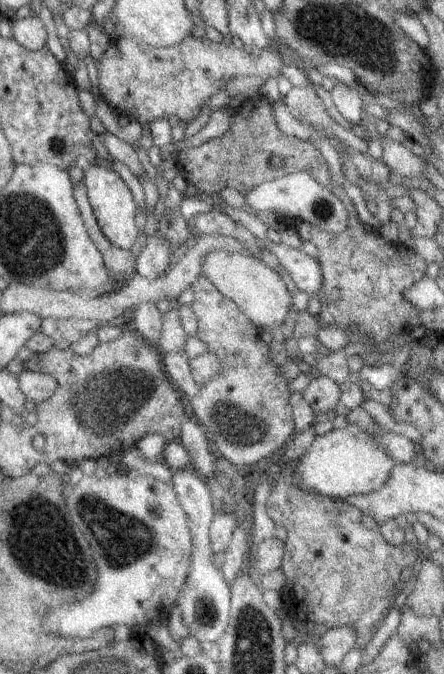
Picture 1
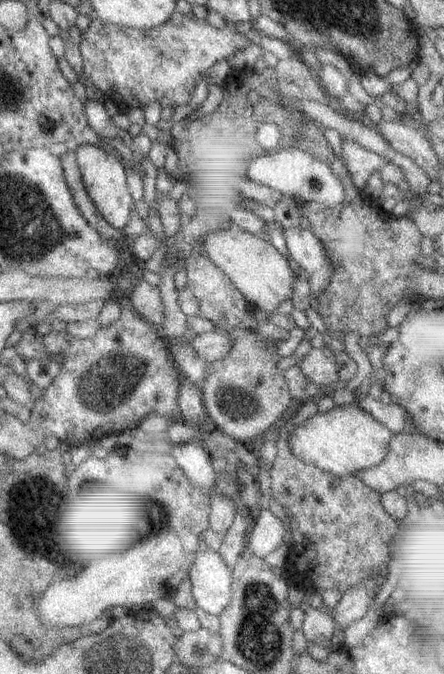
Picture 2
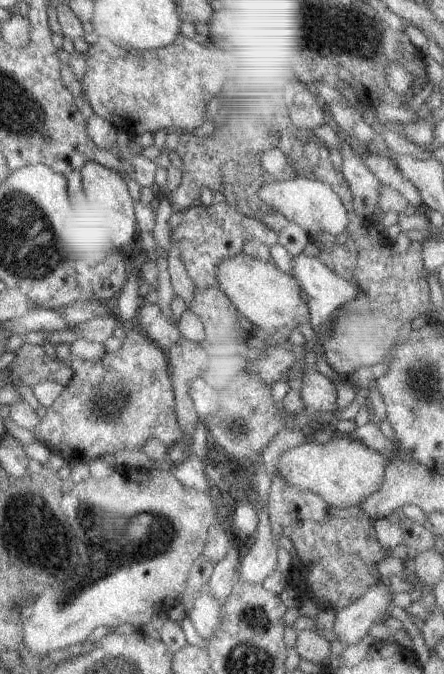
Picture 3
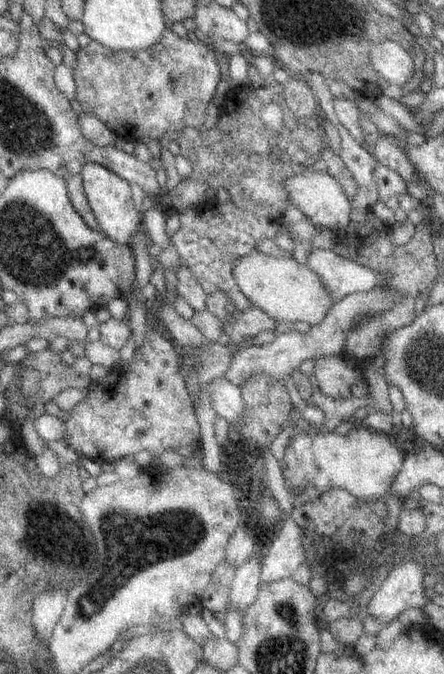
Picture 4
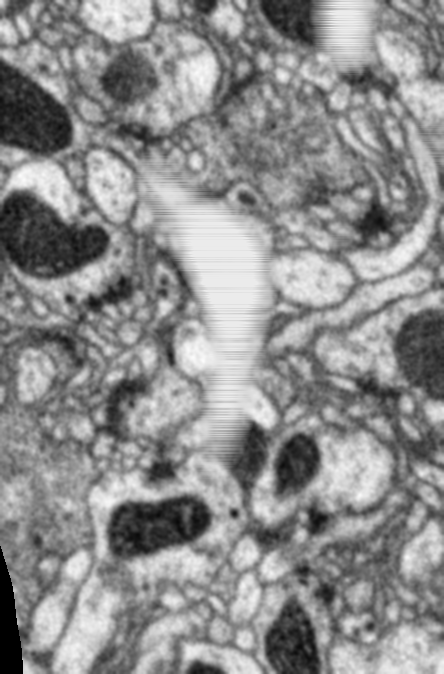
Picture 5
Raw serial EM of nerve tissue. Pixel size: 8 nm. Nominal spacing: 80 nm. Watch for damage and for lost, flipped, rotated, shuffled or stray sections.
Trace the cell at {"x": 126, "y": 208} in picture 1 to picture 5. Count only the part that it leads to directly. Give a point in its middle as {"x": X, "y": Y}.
{"x": 109, "y": 181}

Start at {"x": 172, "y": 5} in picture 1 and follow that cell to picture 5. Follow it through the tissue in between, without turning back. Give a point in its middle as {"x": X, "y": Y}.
{"x": 118, "y": 9}

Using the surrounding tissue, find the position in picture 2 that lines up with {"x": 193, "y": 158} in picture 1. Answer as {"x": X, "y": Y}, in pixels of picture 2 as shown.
{"x": 186, "y": 136}

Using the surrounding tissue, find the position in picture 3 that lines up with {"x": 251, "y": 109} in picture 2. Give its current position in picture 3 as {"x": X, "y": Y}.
{"x": 259, "y": 133}

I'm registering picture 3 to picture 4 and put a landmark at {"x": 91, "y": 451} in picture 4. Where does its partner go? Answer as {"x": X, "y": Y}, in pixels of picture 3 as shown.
{"x": 71, "y": 447}

